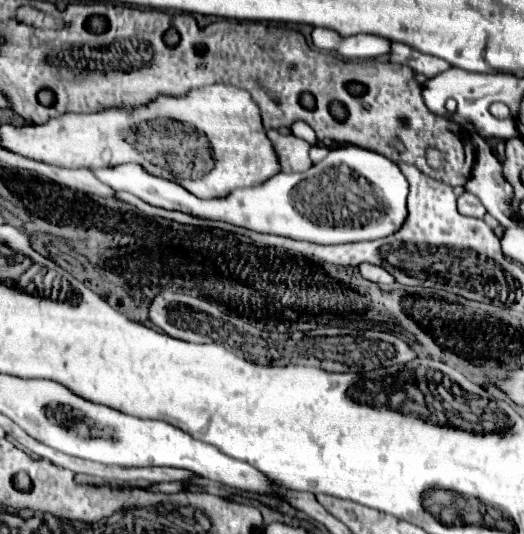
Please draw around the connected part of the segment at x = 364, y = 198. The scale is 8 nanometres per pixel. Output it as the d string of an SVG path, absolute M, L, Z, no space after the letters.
M358 146L332 148L322 162L314 164L306 172L280 172L260 188L236 190L226 196L226 200L200 200L188 190L170 184L170 180L148 176L148 172L144 172L144 168L136 168L136 164L102 168L96 170L94 176L110 188L130 192L158 208L178 210L204 220L220 220L254 232L266 232L316 244L378 240L396 232L408 214L408 182L398 164L384 158L382 154Z

